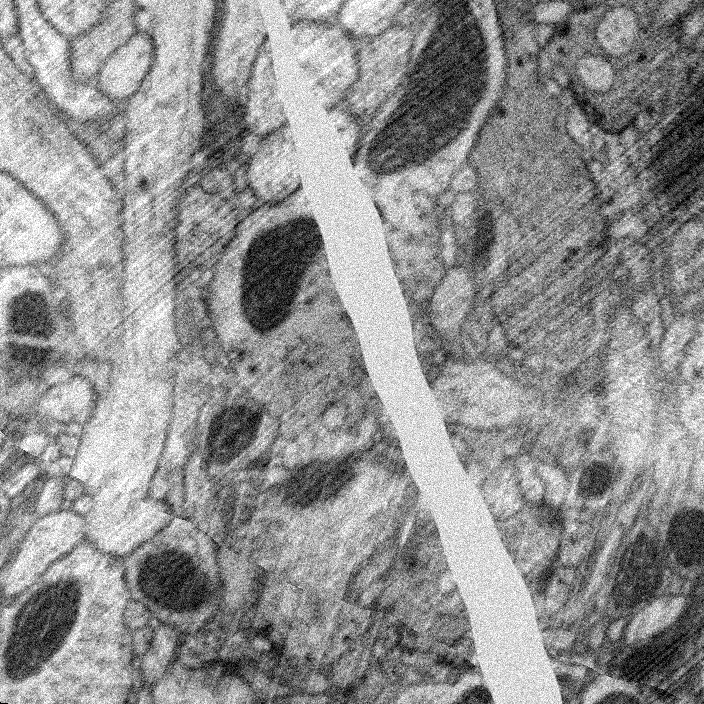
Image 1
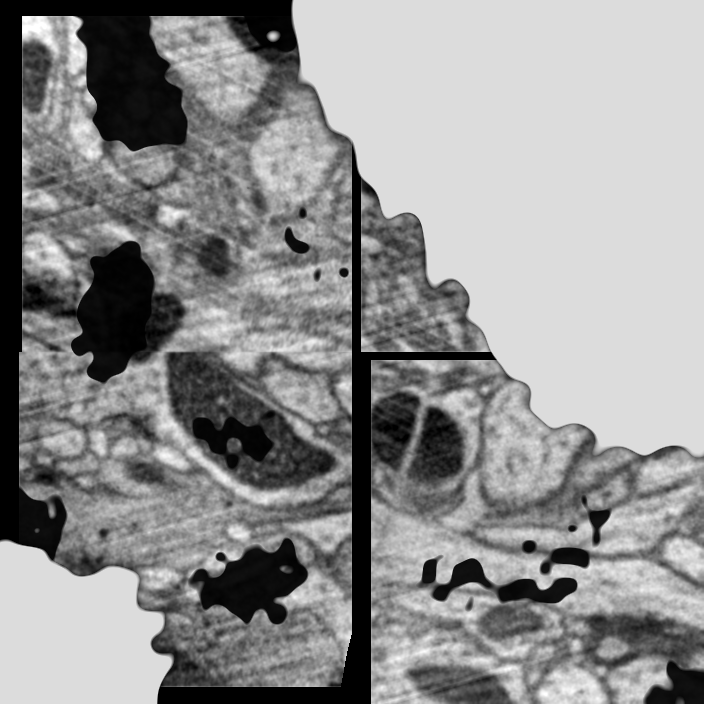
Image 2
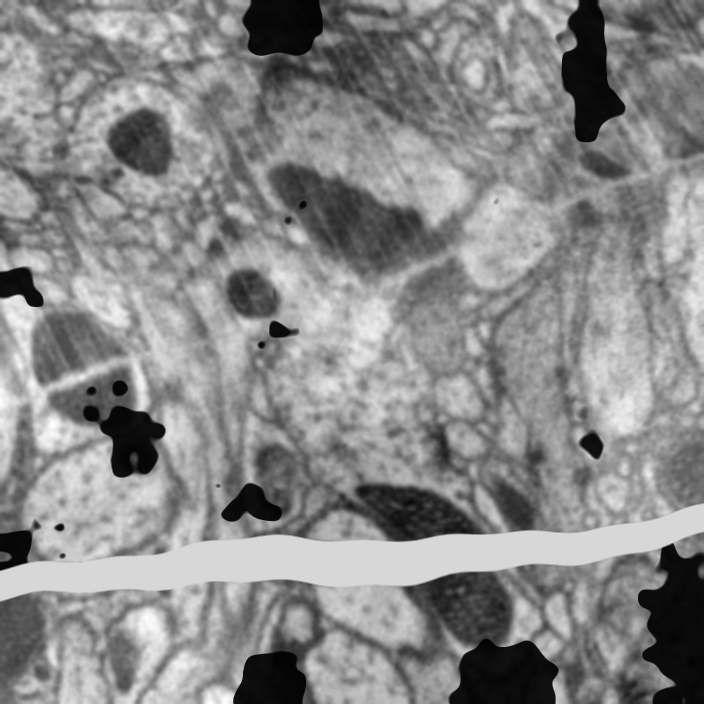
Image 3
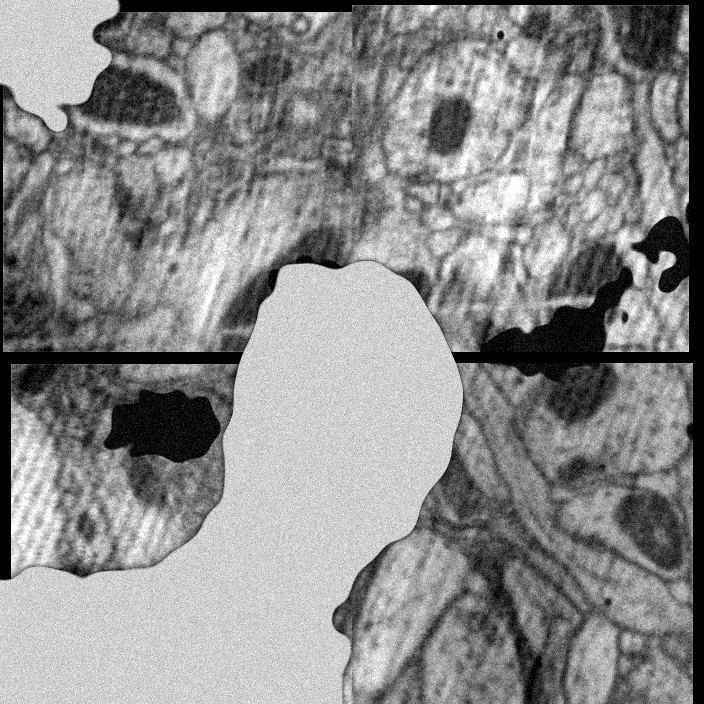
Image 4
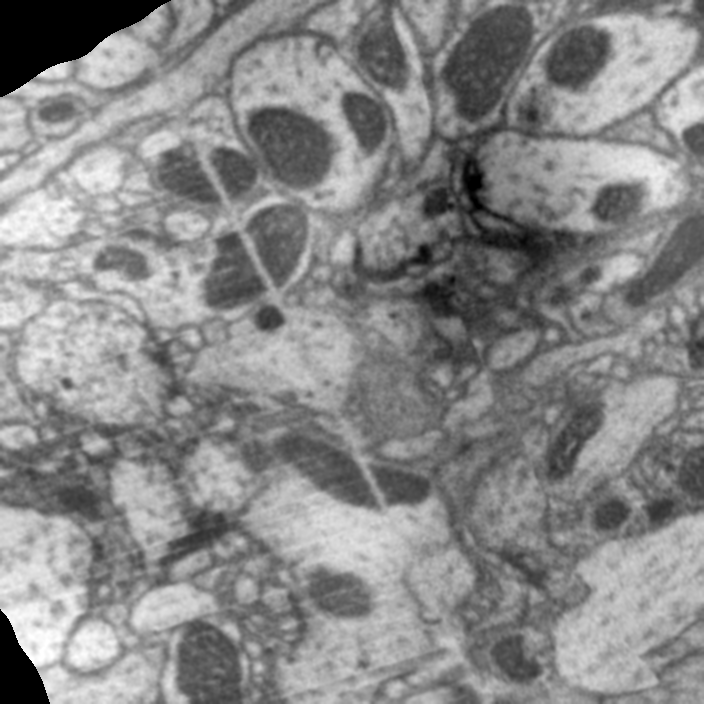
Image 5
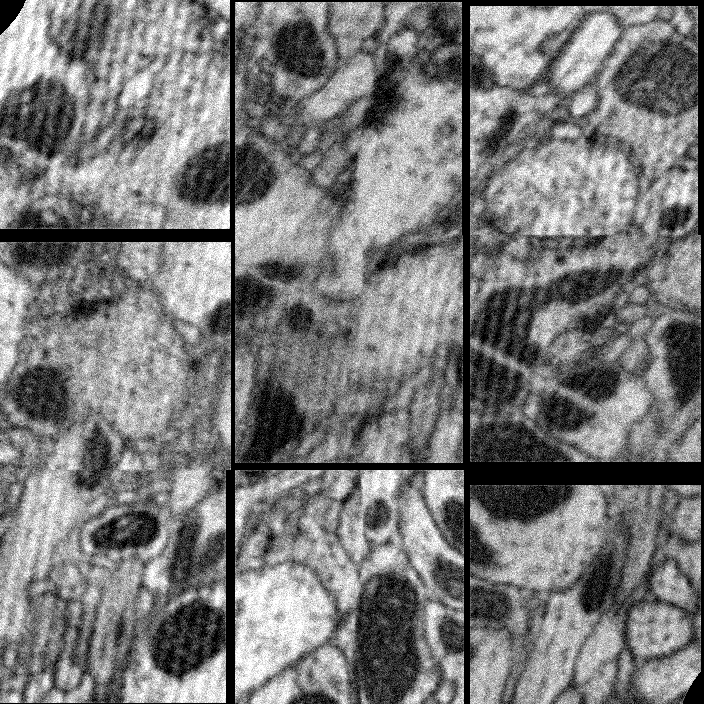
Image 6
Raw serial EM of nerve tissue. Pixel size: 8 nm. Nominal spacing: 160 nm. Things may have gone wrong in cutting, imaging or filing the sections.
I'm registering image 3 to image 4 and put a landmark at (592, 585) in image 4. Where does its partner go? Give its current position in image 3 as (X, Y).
(212, 674)

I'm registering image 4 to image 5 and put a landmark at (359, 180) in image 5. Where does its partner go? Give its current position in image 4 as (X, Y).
(512, 439)

